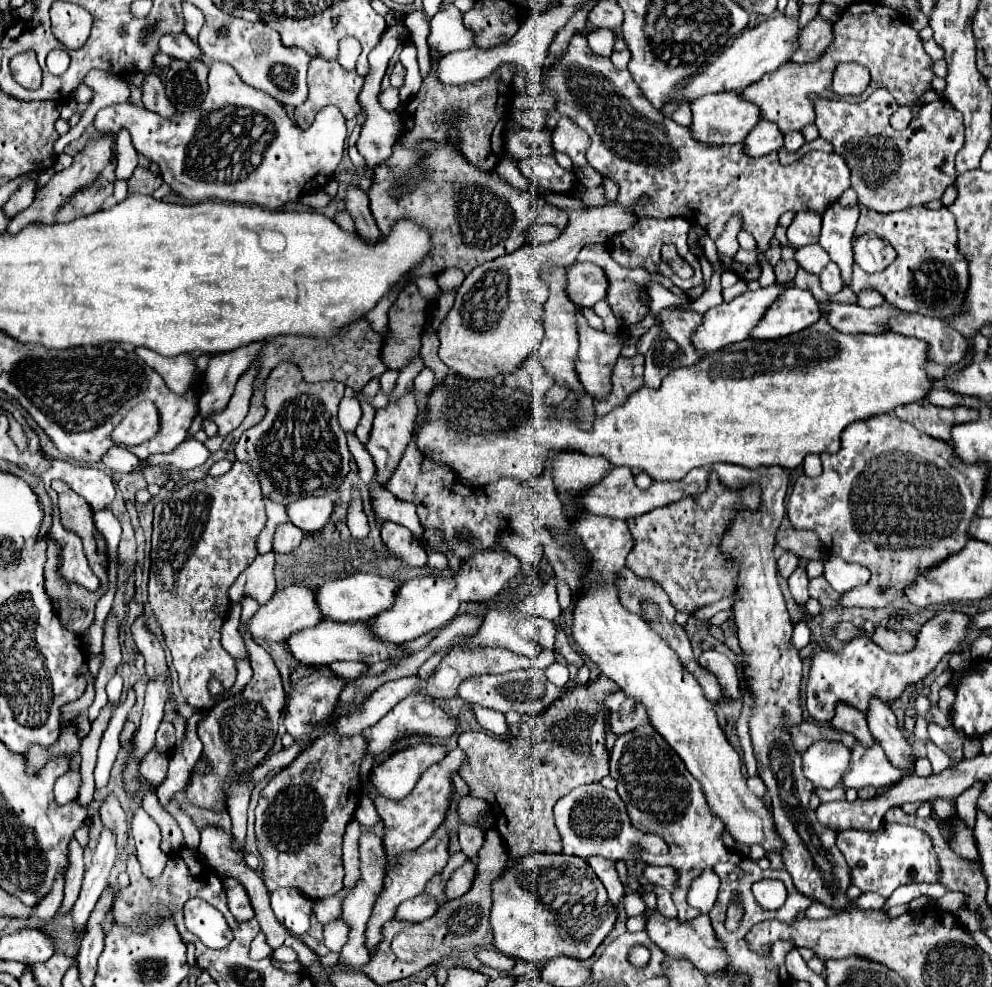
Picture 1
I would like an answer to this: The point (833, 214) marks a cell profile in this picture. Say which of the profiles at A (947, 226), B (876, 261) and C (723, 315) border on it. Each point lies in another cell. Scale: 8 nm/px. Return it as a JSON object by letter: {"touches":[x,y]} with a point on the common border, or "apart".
{"A":{"touches":[855,225]},"B":{"touches":[853,253]},"C":"apart"}

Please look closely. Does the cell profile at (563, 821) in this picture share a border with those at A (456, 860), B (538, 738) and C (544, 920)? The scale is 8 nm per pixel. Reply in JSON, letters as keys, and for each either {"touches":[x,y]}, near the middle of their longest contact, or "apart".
{"A":"apart","B":{"touches":[555,804]},"C":{"touches":[573,856]}}

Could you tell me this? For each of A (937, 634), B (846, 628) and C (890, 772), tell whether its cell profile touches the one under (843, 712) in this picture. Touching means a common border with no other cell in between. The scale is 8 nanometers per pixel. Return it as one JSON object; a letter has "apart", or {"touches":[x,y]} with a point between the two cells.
{"A":{"touches":[846,704]},"B":"apart","C":{"touches":[864,745]}}

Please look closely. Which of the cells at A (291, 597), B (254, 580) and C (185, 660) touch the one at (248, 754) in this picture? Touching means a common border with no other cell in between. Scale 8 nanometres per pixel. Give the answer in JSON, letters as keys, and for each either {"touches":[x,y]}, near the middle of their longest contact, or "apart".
{"A":{"touches":[248,621]},"B":{"touches":[251,597]},"C":{"touches":[211,707]}}

